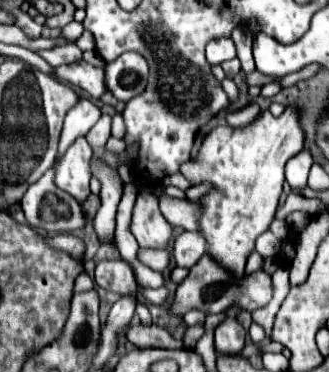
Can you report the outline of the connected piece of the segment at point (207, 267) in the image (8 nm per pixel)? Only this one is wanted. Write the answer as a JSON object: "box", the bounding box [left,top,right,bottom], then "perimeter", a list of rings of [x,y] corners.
{"box":[168,255,272,315],"perimeter":[[[204,255],[188,273],[188,277],[178,285],[174,299],[168,307],[168,313],[172,315],[184,315],[190,309],[198,309],[206,315],[212,313],[222,313],[230,305],[240,305],[244,311],[254,311],[260,307],[266,307],[268,301],[272,299],[272,281],[266,271],[256,271],[252,275],[246,275],[242,279],[234,279],[228,271],[224,271],[218,263],[214,263],[208,255]]]}

